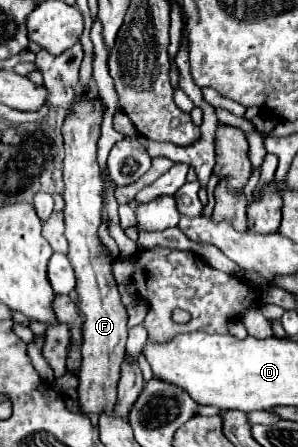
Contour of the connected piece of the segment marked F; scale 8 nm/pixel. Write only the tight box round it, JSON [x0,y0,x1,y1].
[63,96,127,412]

